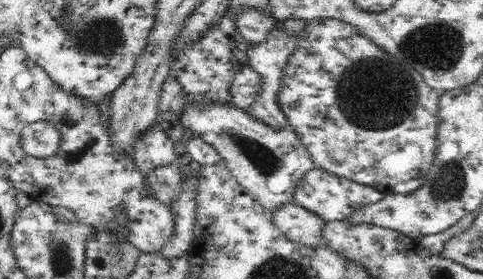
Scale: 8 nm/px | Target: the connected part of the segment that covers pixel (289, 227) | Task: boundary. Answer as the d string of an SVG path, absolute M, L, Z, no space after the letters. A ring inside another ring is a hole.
M291 201L284 203L270 216L277 229L304 250L322 245L325 221L316 213Z

